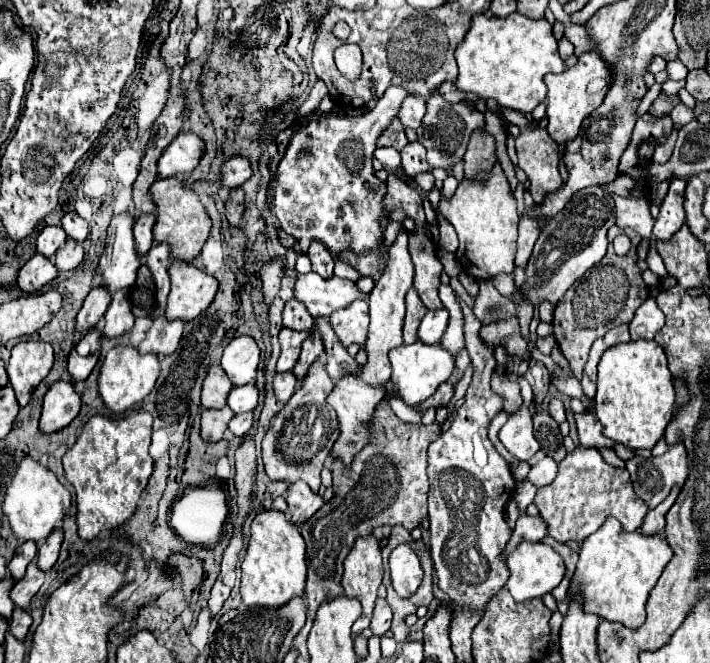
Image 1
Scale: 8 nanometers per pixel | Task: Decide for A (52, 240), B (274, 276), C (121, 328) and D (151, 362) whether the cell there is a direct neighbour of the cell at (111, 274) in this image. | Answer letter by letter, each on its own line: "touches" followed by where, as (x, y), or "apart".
A: apart
B: apart
C: touches (119, 289)
D: apart

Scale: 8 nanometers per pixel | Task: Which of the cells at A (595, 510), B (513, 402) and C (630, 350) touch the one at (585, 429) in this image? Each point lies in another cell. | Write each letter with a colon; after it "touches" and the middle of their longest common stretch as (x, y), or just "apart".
A: touches (590, 447)
B: apart
C: touches (602, 428)

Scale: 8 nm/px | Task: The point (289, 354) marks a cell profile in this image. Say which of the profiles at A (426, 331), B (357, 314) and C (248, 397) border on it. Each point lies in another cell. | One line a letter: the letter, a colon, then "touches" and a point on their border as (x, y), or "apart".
A: apart
B: apart
C: apart

